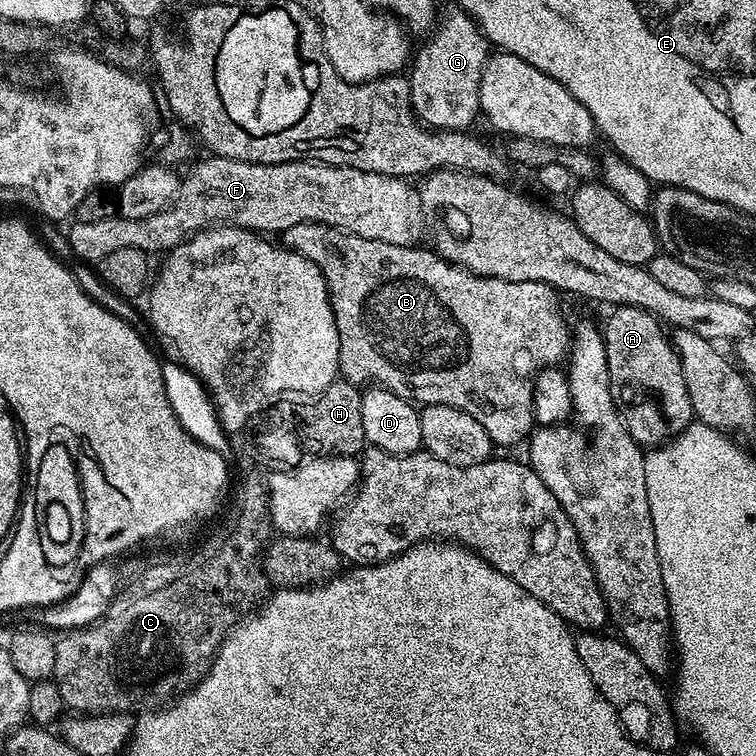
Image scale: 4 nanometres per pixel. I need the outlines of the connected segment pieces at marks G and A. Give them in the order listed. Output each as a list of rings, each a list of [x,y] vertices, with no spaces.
[[[454,6],[445,16],[443,13],[438,27],[428,38],[410,64],[412,72],[408,76],[408,85],[412,91],[412,108],[417,117],[433,130],[471,129],[476,116],[478,120],[481,115],[480,83],[490,55],[488,38],[460,6]]]
[[[625,304],[609,312],[612,313],[609,314],[608,321],[602,324],[602,331],[612,394],[616,397],[617,405],[623,409],[624,422],[628,425],[628,432],[636,439],[636,443],[641,446],[663,445],[694,420],[680,356],[672,345],[669,333],[667,331],[664,333],[665,325],[655,312],[638,308],[635,304]]]

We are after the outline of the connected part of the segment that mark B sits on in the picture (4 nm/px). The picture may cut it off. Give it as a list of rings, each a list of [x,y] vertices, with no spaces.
[[[298,222],[298,226],[290,226],[282,234],[284,247],[291,248],[293,252],[300,252],[310,262],[314,262],[322,270],[324,280],[328,283],[328,299],[332,301],[332,308],[337,312],[336,325],[340,339],[340,370],[343,379],[357,386],[364,386],[373,376],[373,381],[379,382],[383,387],[396,392],[400,396],[409,395],[408,388],[414,391],[424,391],[428,404],[447,404],[454,408],[465,410],[475,409],[477,404],[480,409],[475,409],[474,415],[478,423],[486,430],[493,445],[516,444],[520,439],[533,431],[534,417],[532,414],[532,391],[536,385],[536,373],[544,368],[559,365],[570,352],[570,324],[564,321],[564,312],[560,309],[560,300],[557,289],[542,282],[510,282],[493,276],[477,276],[475,272],[453,264],[451,260],[444,259],[435,251],[427,252],[421,246],[406,244],[391,244],[385,240],[371,240],[362,238],[358,234],[342,228],[335,228],[329,224],[318,222]]]

